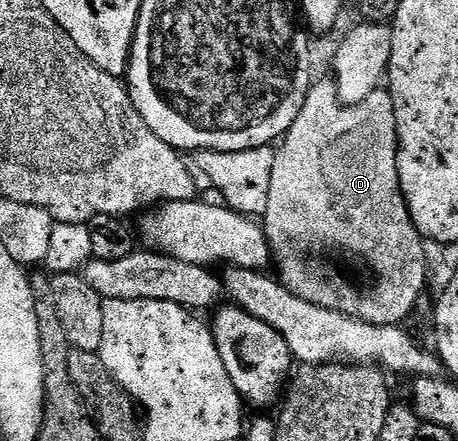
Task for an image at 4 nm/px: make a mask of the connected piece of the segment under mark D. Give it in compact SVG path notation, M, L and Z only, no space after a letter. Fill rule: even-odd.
M316 81L316 82L313 82L313 85L312 85L312 88L310 88L310 90L308 90L308 96L307 96L307 97L306 97L306 101L305 101L305 102L304 102L304 104L303 104L303 105L302 105L302 109L301 109L301 110L300 110L300 112L299 112L299 113L298 113L298 117L297 117L297 118L296 118L296 120L295 120L295 121L294 121L294 125L293 125L293 126L292 126L292 128L290 128L290 130L288 130L288 133L287 133L287 135L285 135L285 136L283 136L283 139L282 139L282 142L281 142L281 143L280 143L280 144L279 144L279 147L278 147L278 150L277 150L277 151L276 151L276 160L275 160L275 161L274 161L274 173L272 173L272 174L271 174L271 175L270 175L270 201L266 201L266 213L265 213L265 214L264 214L264 215L263 215L263 217L262 217L262 226L263 226L263 228L264 228L264 233L265 233L265 235L267 235L267 237L268 237L268 242L269 242L269 244L271 244L271 246L272 246L272 247L273 247L273 248L275 248L275 251L274 251L274 259L275 259L275 262L276 262L276 259L277 259L277 261L278 261L278 262L280 262L280 272L278 272L278 278L279 278L279 281L280 281L280 284L281 284L281 285L283 285L283 287L285 287L285 288L286 288L286 289L290 289L290 293L294 293L294 297L302 297L302 301L310 301L310 305L318 305L318 306L319 306L319 307L325 307L325 308L326 308L326 309L330 309L330 310L331 310L331 311L340 311L340 312L342 312L342 314L343 314L343 315L351 315L351 316L352 316L352 318L354 318L354 319L360 319L360 320L361 320L361 321L362 321L362 322L363 322L363 323L373 323L373 324L374 324L374 325L382 325L382 326L383 326L383 327L395 327L395 326L397 326L397 325L400 325L400 324L403 324L403 323L404 323L404 322L405 322L405 321L404 321L404 320L403 320L403 319L404 319L404 318L406 318L406 317L407 317L407 315L408 315L408 314L410 314L410 313L411 313L411 311L412 311L412 310L414 310L414 309L415 309L415 307L416 307L416 302L418 302L418 301L419 301L419 299L420 299L420 294L422 294L422 293L423 293L423 291L424 291L424 286L426 286L426 285L427 285L427 283L428 283L428 255L427 255L427 253L426 253L426 252L424 252L424 246L426 246L426 240L425 240L425 238L424 238L424 236L423 236L423 235L420 235L420 234L419 234L419 233L418 233L418 229L417 229L417 228L416 228L416 226L415 226L415 225L414 225L414 221L413 221L413 220L412 220L412 218L411 218L411 217L410 217L410 209L409 209L409 208L408 208L408 206L407 206L407 205L406 205L406 201L405 201L405 200L404 200L404 194L403 194L403 193L402 193L402 189L401 189L401 188L400 188L400 178L399 178L399 177L398 177L398 149L399 149L399 148L400 148L400 146L399 146L399 145L398 145L398 125L397 125L397 124L396 124L396 118L395 118L395 117L394 117L394 101L393 101L393 100L392 100L392 92L391 92L391 90L388 90L388 89L379 89L379 90L377 90L377 91L375 91L375 92L374 92L374 93L372 93L372 94L371 94L371 95L370 95L370 97L367 97L367 99L366 99L366 100L364 100L364 101L362 101L362 102L361 102L361 103L360 103L360 104L354 104L354 105L352 105L352 106L344 106L344 104L342 104L342 103L341 103L341 101L340 101L340 98L339 98L339 96L338 96L338 95L337 95L337 90L336 90L336 88L335 88L335 86L333 86L333 84L332 84L332 83L331 83L331 82L328 82L328 83L320 83L320 81ZM284 242L288 242L288 243L313 243L313 245L314 245L314 246L316 246L316 247L337 247L337 249L338 249L338 250L340 250L340 251L345 251L345 253L346 253L346 254L348 254L348 255L357 255L357 257L358 257L358 258L360 258L360 259L365 259L365 261L366 261L366 262L368 262L368 267L369 267L369 269L370 269L370 270L372 270L372 271L373 271L373 273L374 273L374 274L376 274L376 288L374 288L374 289L373 289L373 291L372 291L372 295L363 295L363 293L362 293L362 292L360 292L360 291L359 291L359 289L358 289L358 288L356 288L356 287L351 287L351 285L350 285L350 284L348 284L348 283L347 283L347 281L346 281L346 280L344 280L344 279L343 279L343 277L342 277L342 276L340 276L340 275L339 275L339 273L338 273L338 272L336 272L336 271L327 271L327 269L326 269L326 268L324 268L324 267L315 267L315 265L314 265L314 264L312 264L312 263L311 263L311 261L310 261L310 260L308 260L308 259L304 259L304 251L303 251L303 249L302 249L302 248L300 248L300 247L280 247L280 246L282 246L282 245L283 245L283 243L284 243Z

